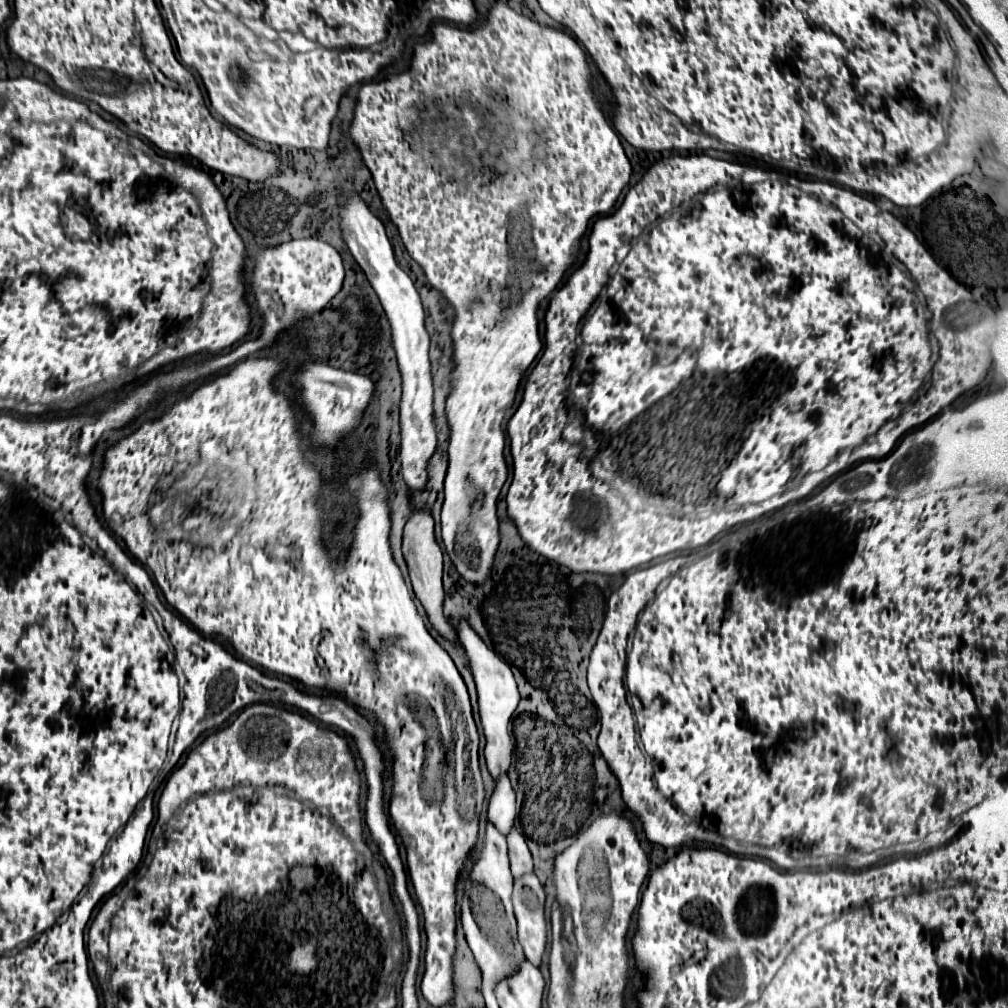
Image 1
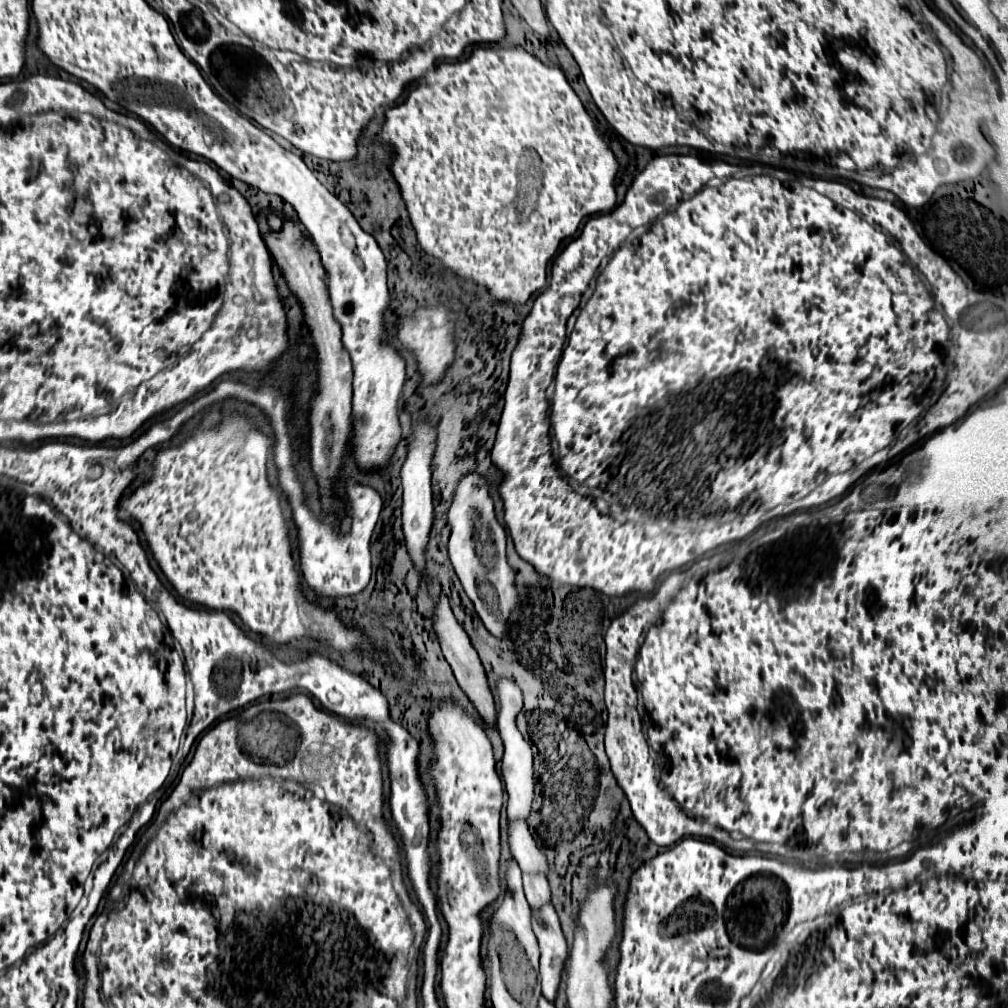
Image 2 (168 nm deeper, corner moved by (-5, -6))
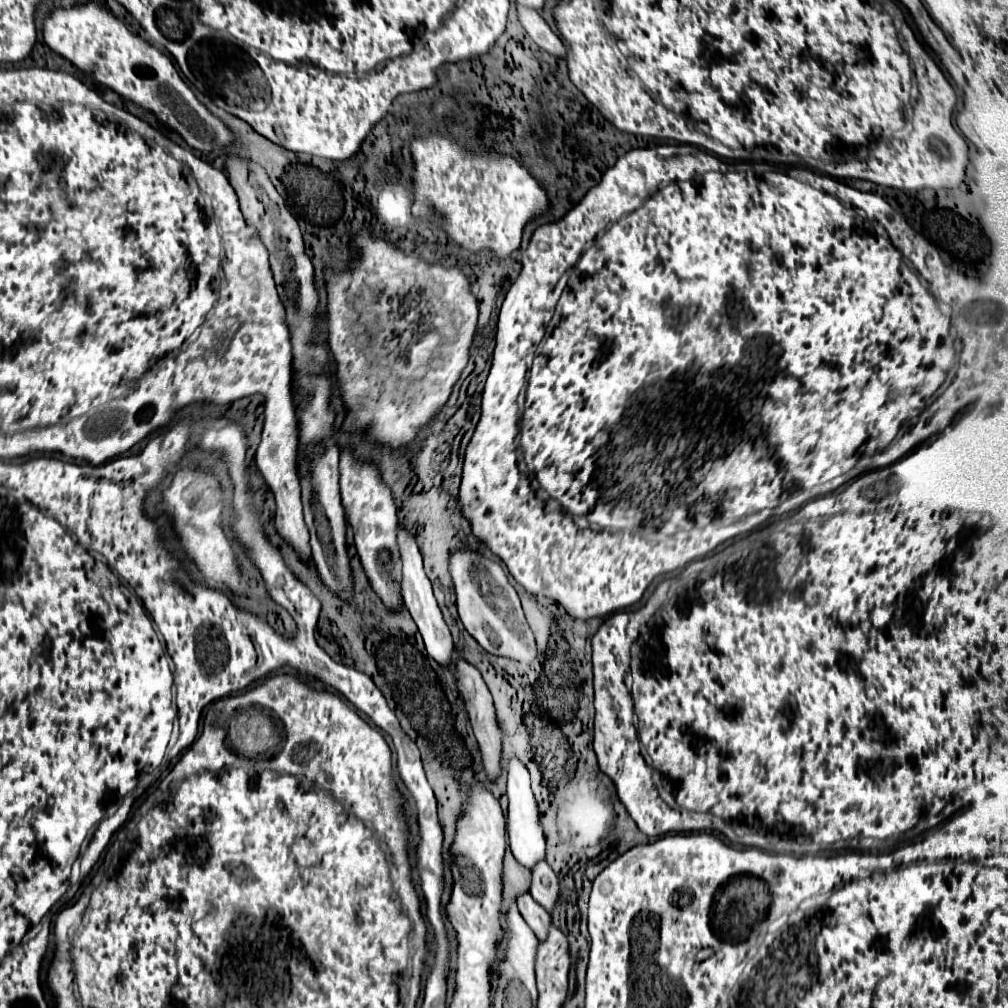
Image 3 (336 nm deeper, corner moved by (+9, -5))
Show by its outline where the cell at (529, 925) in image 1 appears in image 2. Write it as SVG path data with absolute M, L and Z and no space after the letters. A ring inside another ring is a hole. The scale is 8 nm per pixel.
M551 903L539 909L531 909L531 927L539 941L539 975L543 985L543 995L555 1001L561 971L567 959L567 943L559 925L559 917Z

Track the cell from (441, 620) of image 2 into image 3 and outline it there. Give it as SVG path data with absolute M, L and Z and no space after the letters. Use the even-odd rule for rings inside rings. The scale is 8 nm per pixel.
M459 660L457 662L457 686L459 686L459 692L461 696L465 698L465 704L467 704L467 712L469 712L469 718L471 718L471 726L473 726L473 732L475 732L475 738L479 742L479 750L481 750L481 758L483 758L483 766L485 766L485 772L487 772L487 778L489 782L497 782L499 774L501 774L501 748L503 748L503 734L501 734L501 728L497 724L497 718L495 718L495 706L493 706L493 698L491 698L491 692L487 688L487 684L483 682L479 670L471 664L467 664L465 660Z

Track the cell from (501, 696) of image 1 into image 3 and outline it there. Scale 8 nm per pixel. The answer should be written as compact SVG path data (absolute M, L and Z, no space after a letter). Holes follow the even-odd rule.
M511 758L507 764L507 796L509 796L509 816L507 816L507 836L509 846L517 862L525 868L533 868L537 862L545 860L545 834L539 822L539 808L529 784L529 772L521 760Z

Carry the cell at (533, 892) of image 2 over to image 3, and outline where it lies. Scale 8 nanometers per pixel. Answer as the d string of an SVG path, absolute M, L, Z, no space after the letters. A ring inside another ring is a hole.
M523 894L517 900L519 912L523 916L523 920L529 924L529 928L535 932L535 936L543 942L549 934L549 926L551 926L551 916L541 910L541 906L537 906L537 902L533 902L531 894Z

